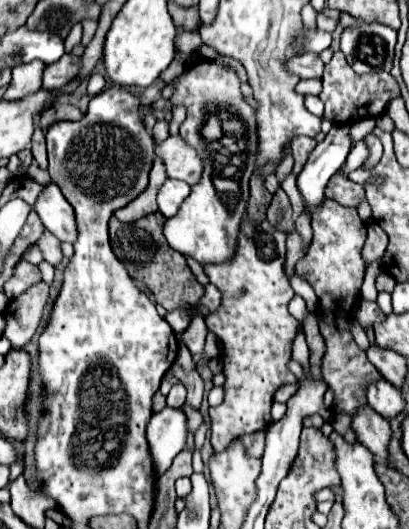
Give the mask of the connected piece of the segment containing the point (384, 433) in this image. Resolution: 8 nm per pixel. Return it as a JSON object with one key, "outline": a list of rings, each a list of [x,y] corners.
{"outline":[[[368,404],[352,414],[352,430],[356,438],[368,446],[368,450],[380,458],[388,458],[388,440],[390,440],[390,424],[386,418],[380,418],[376,410]]]}

